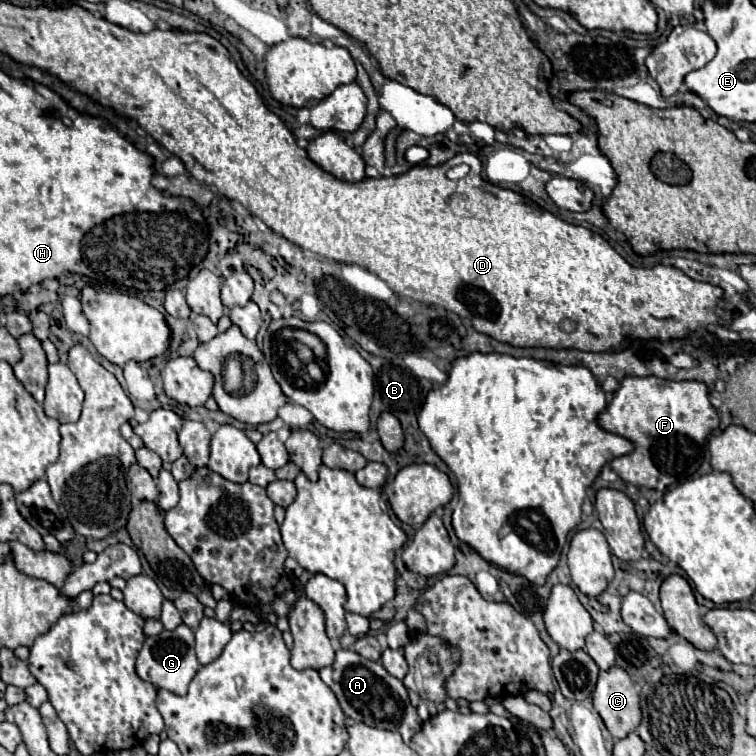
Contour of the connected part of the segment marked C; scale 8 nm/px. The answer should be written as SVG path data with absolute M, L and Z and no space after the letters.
M612 666L610 670L600 670L592 698L594 698L596 712L602 716L608 732L614 738L626 738L628 732L632 732L640 724L640 718L642 718L640 716L640 696L638 696L634 682L626 674L626 670L618 666Z

